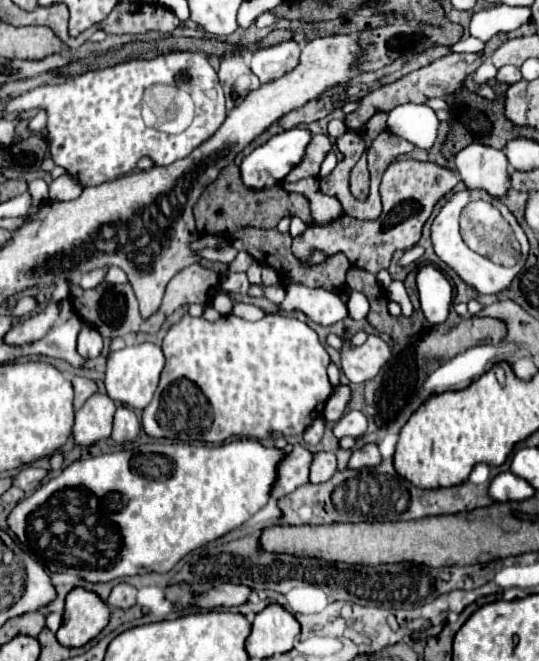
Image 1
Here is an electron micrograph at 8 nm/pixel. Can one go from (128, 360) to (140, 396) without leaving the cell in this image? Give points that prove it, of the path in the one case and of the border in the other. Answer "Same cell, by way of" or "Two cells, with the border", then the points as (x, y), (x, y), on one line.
Same cell, by way of (137, 379)

